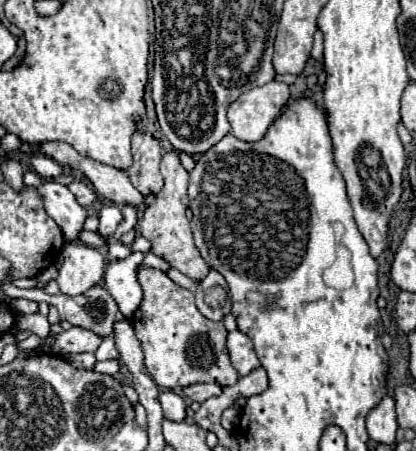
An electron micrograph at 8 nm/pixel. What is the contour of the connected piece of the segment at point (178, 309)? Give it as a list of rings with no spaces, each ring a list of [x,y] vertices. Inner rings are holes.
[[[140,269],[138,283],[144,291],[144,299],[132,317],[132,325],[142,341],[146,371],[156,385],[162,389],[180,389],[194,383],[216,383],[220,387],[234,385],[234,381],[238,381],[238,371],[228,357],[228,331],[224,323],[206,319],[194,303],[194,293],[176,285],[164,271]]]

